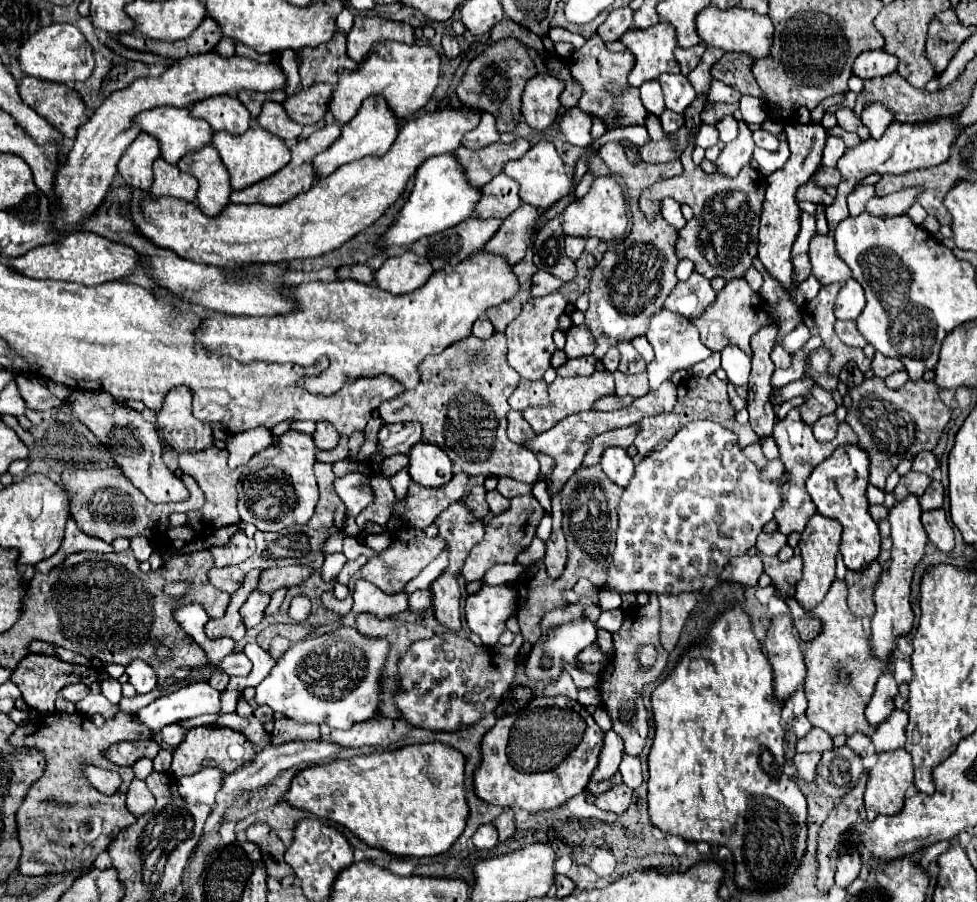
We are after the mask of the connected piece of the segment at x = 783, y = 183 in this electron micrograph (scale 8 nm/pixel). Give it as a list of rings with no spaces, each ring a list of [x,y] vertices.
[[[791,121],[784,126],[784,132],[788,136],[790,158],[784,164],[782,170],[776,170],[768,178],[766,188],[766,200],[762,206],[762,220],[760,220],[760,234],[758,234],[758,258],[766,266],[766,270],[780,280],[780,284],[790,290],[792,282],[792,264],[790,264],[790,250],[792,244],[800,232],[800,208],[796,202],[796,190],[810,180],[810,176],[820,168],[822,164],[822,150],[826,142],[826,130],[818,122],[800,124],[798,121]]]

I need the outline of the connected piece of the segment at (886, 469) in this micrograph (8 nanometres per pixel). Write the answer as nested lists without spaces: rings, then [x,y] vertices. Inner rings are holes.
[[[866,378],[860,386],[848,390],[852,398],[852,408],[846,414],[846,422],[850,428],[858,434],[858,446],[862,446],[868,452],[870,458],[870,484],[884,490],[886,478],[896,470],[900,460],[904,458],[904,452],[908,452],[908,446],[912,446],[912,458],[920,454],[922,450],[934,450],[942,430],[950,422],[950,408],[944,406],[944,402],[938,396],[938,388],[934,382],[912,382],[908,380],[902,388],[890,390],[882,378]],[[914,432],[914,444],[910,444],[908,436]],[[892,440],[900,440],[900,444],[894,444]]]

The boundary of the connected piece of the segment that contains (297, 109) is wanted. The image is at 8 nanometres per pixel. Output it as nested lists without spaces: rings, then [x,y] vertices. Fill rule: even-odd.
[[[312,84],[310,88],[302,88],[296,94],[284,100],[286,114],[298,124],[316,124],[328,112],[328,104],[332,98],[330,84]]]

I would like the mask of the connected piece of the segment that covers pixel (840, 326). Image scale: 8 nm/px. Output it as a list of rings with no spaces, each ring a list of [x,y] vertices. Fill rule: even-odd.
[[[838,320],[836,322],[836,334],[840,336],[840,340],[846,346],[858,346],[858,348],[866,346],[864,336],[856,328],[856,320]]]

